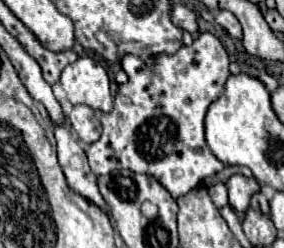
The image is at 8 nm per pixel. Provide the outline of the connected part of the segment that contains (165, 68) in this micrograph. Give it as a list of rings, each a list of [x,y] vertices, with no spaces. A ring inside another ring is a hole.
[[[203,32],[191,46],[183,46],[175,56],[157,56],[157,62],[151,66],[137,56],[125,56],[121,66],[129,80],[119,86],[113,110],[101,116],[101,138],[87,148],[87,158],[93,174],[101,176],[115,170],[149,174],[157,178],[161,186],[177,200],[189,190],[197,188],[211,174],[221,172],[221,162],[213,158],[213,152],[205,142],[205,114],[211,102],[223,94],[225,80],[229,78],[229,58],[223,44],[213,34]]]

